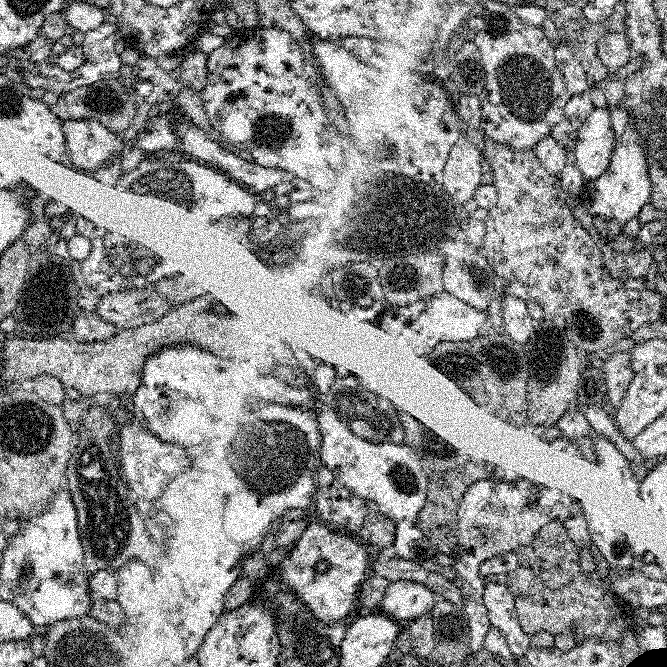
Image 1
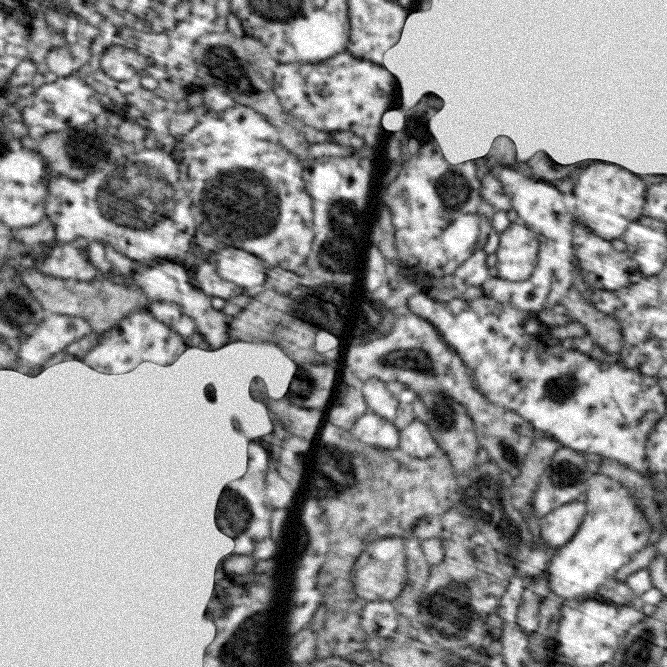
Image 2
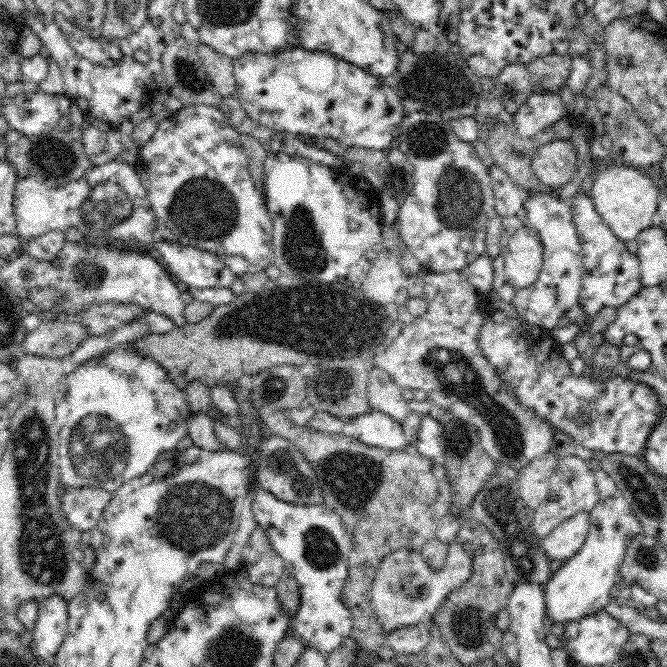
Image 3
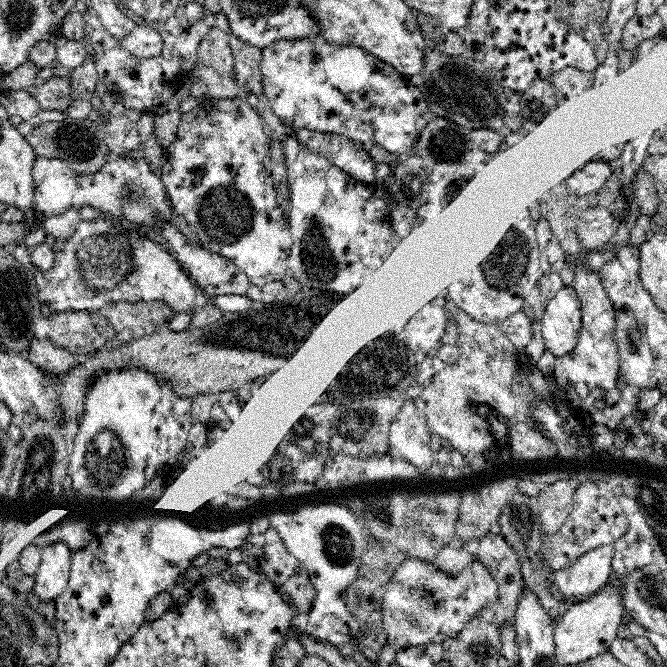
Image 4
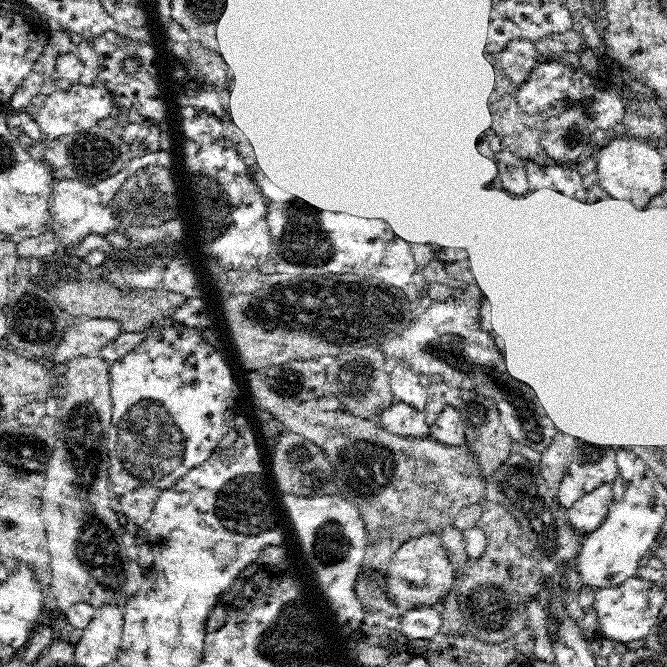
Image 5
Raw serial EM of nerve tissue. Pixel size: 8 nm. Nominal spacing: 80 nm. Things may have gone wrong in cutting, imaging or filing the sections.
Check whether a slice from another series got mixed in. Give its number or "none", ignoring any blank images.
none

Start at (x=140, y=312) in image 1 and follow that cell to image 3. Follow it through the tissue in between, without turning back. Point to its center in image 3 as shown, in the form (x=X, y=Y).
(x=55, y=339)

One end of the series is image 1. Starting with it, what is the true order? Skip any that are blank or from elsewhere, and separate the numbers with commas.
1, 4, 3, 5, 2

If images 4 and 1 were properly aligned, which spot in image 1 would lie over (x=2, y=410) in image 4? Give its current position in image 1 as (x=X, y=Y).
(x=52, y=388)

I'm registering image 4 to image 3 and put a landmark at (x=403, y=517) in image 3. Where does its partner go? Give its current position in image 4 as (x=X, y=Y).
(x=419, y=522)

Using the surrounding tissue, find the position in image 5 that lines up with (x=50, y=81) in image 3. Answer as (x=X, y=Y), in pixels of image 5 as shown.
(x=86, y=76)

